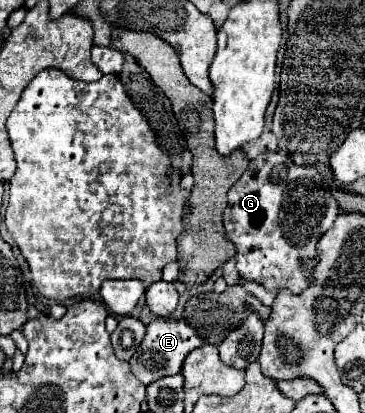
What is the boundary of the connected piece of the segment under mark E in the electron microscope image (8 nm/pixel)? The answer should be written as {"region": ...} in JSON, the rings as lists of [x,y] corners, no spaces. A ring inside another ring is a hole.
{"region":[[[155,318],[153,322],[147,324],[147,334],[143,338],[143,342],[139,344],[137,352],[133,354],[133,358],[129,360],[131,372],[133,376],[143,382],[145,386],[163,378],[163,376],[171,376],[177,374],[181,370],[181,364],[185,360],[185,356],[199,348],[203,344],[203,340],[193,332],[193,328],[185,322],[185,320],[173,320],[173,318]]]}

